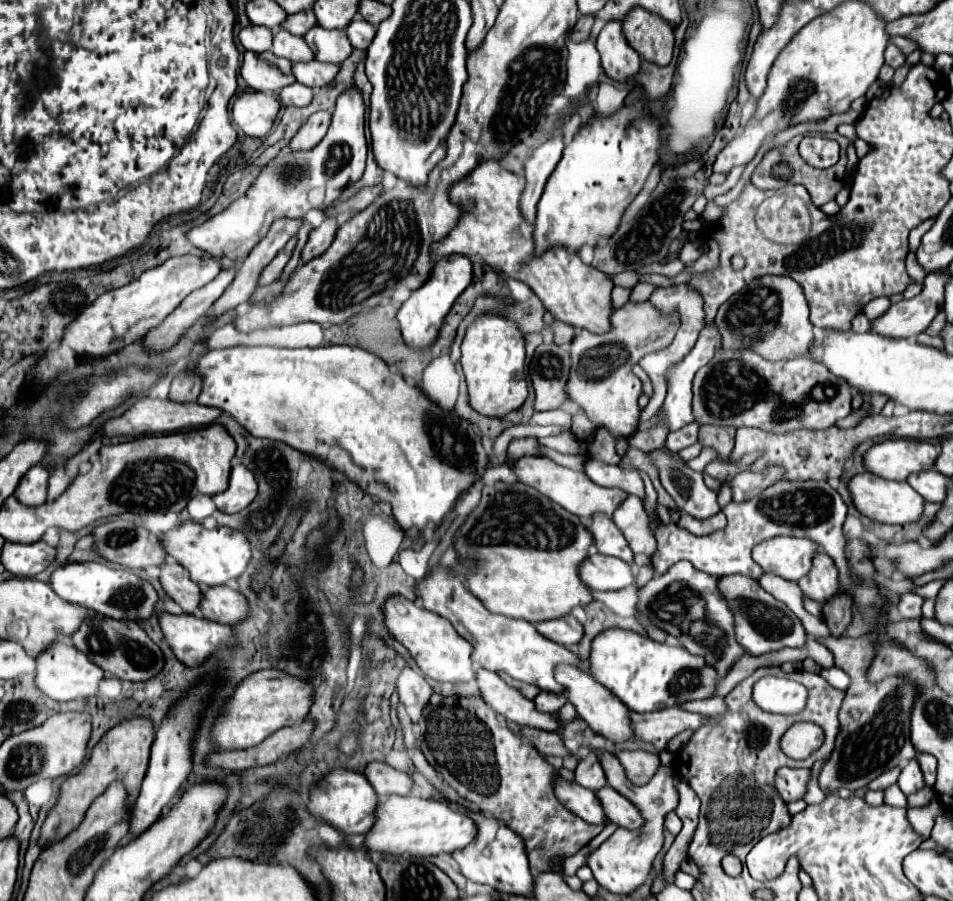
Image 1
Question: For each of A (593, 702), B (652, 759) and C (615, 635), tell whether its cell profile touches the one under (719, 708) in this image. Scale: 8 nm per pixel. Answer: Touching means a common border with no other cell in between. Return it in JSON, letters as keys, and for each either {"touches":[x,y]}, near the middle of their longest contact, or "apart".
{"A":"apart","B":"apart","C":{"touches":[696,699]}}

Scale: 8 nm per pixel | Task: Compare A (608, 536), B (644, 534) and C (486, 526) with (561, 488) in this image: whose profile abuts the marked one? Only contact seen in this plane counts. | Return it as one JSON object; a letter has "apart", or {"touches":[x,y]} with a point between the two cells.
{"A":{"touches":[601,512]},"B":{"touches":[619,505]},"C":{"touches":[549,499]}}

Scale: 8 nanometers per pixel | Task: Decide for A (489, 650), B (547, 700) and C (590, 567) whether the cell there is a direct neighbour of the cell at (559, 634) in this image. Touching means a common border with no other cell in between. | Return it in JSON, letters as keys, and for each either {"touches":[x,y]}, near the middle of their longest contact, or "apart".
{"A":{"touches":[549,638]},"B":"apart","C":"apart"}

